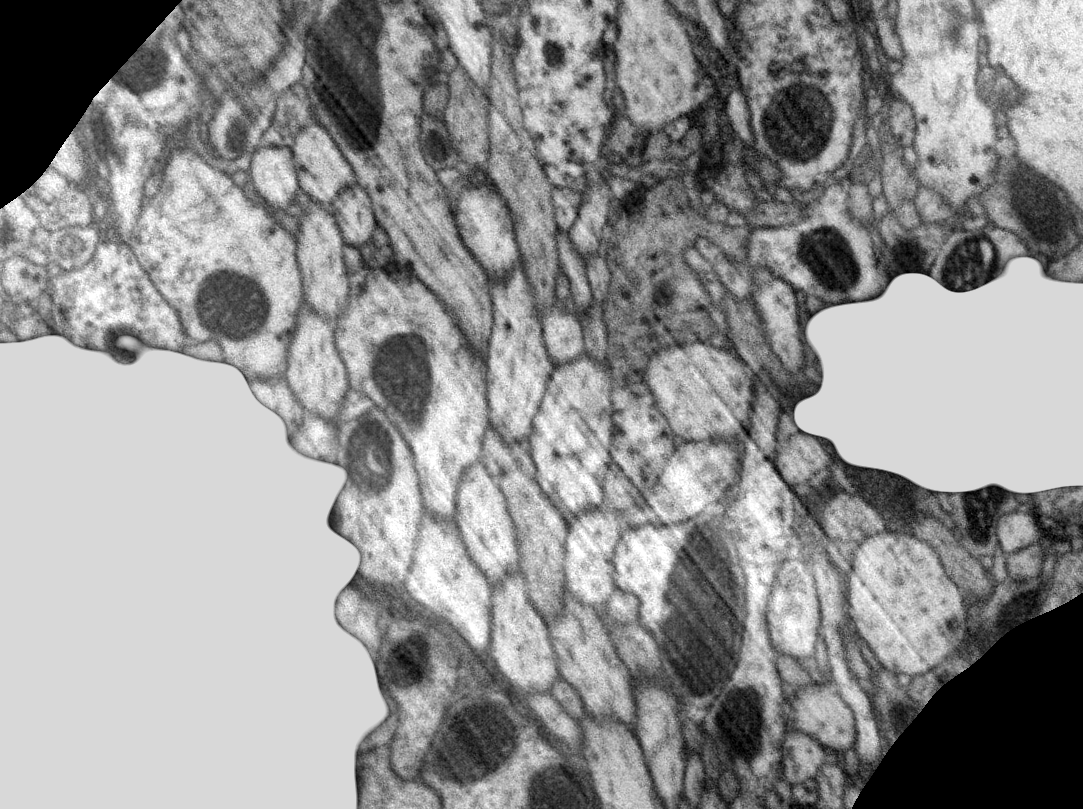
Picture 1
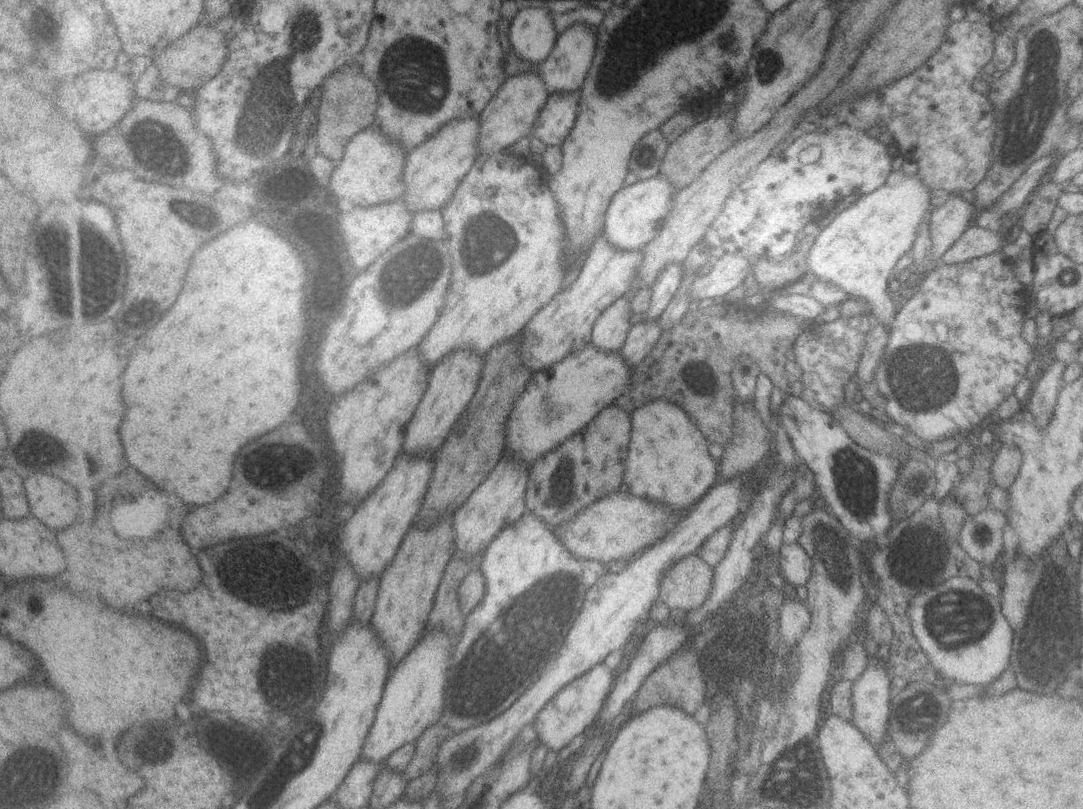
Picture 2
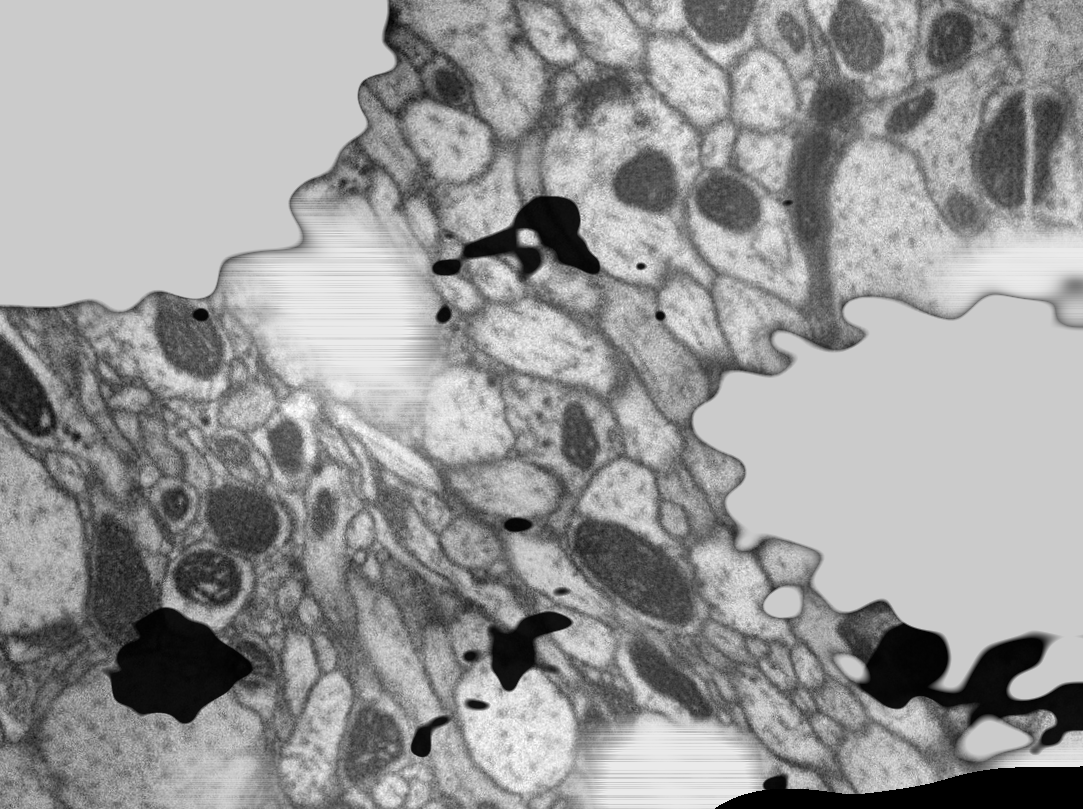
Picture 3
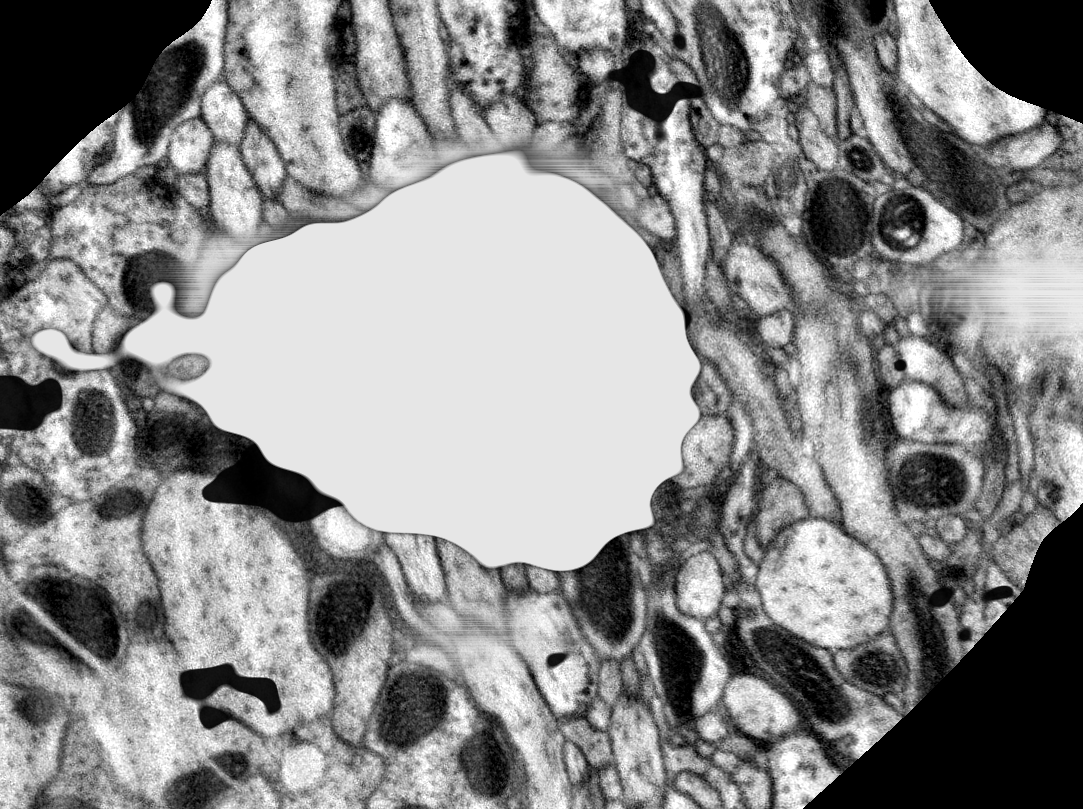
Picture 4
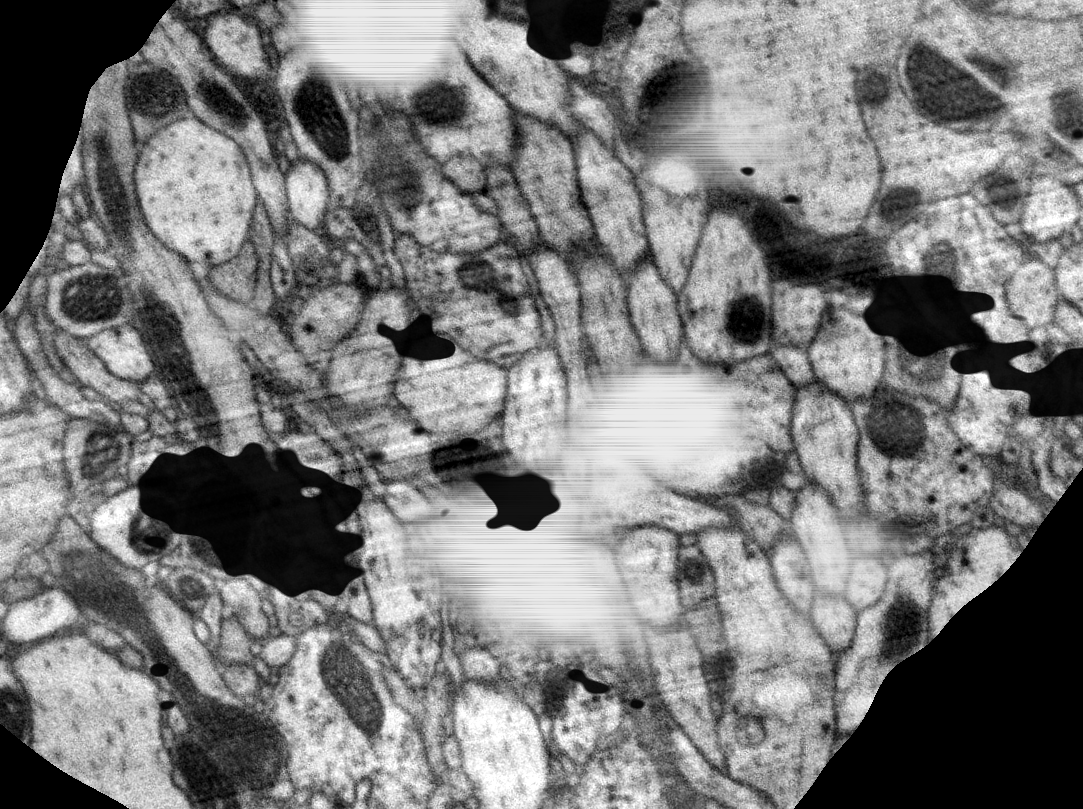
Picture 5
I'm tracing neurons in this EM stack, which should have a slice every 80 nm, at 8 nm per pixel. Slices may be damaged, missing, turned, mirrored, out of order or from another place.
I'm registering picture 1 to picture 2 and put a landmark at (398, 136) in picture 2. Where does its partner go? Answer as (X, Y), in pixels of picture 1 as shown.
(263, 358)

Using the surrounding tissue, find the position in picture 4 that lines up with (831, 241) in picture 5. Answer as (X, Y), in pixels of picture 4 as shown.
(197, 459)

